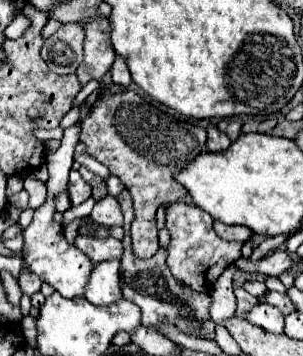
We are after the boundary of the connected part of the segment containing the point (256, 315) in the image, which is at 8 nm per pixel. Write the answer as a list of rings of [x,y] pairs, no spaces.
[[[268,303],[254,305],[244,315],[244,319],[262,327],[262,329],[266,329],[266,331],[272,331],[272,333],[282,333],[284,331],[284,315],[274,305],[268,305]]]

